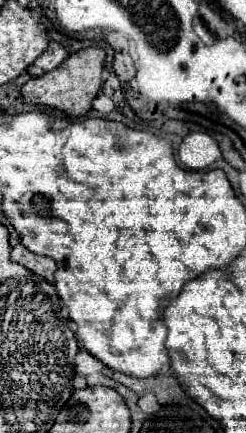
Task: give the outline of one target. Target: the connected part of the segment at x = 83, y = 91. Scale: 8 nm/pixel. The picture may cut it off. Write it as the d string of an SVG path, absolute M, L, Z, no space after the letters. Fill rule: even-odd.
M89 47L81 49L65 59L65 63L41 77L29 79L23 89L21 97L25 103L31 105L45 105L59 109L67 113L69 117L83 117L91 109L91 101L101 89L101 73L103 73L103 61L105 61L105 51L101 47Z

